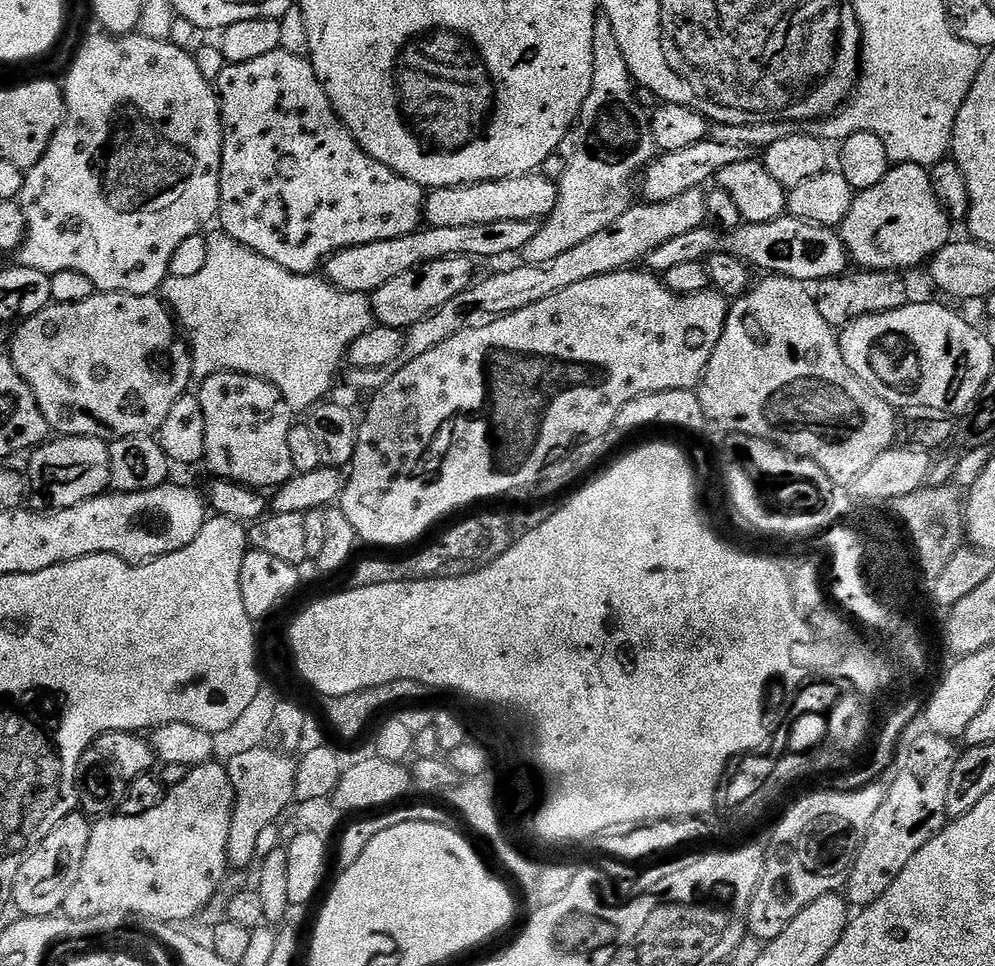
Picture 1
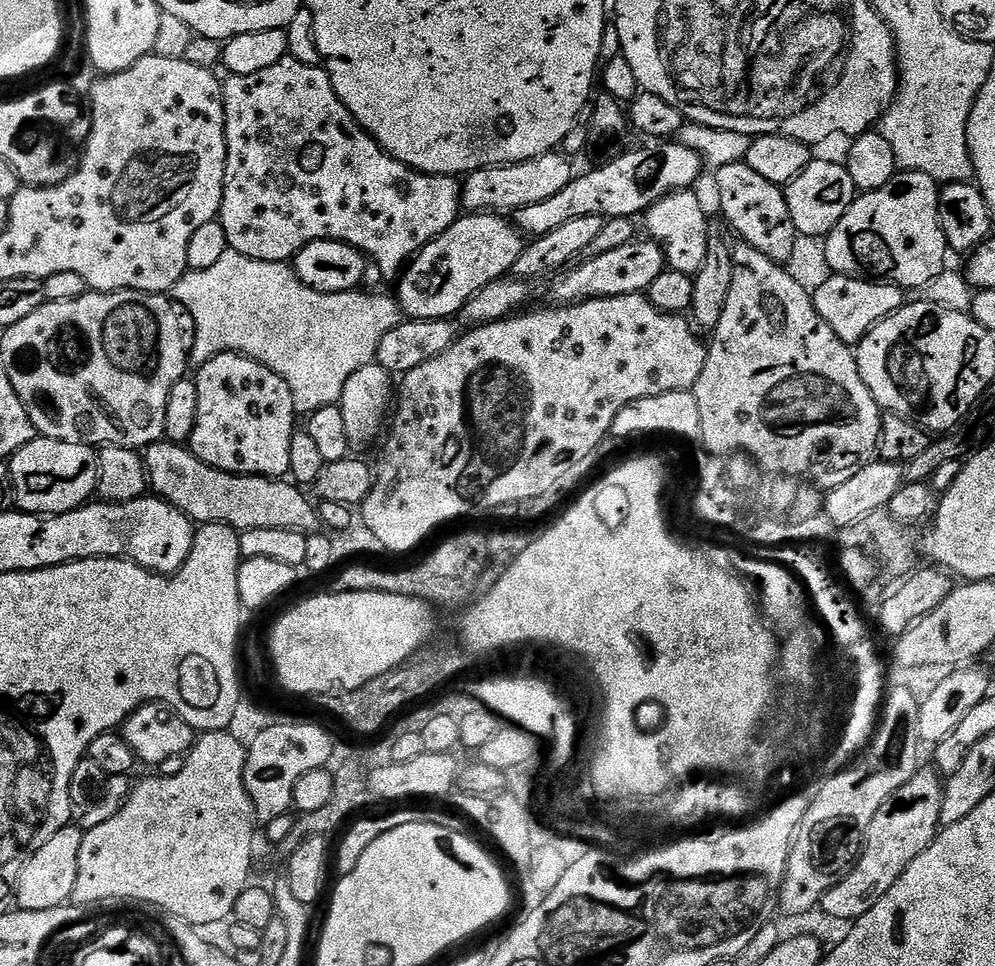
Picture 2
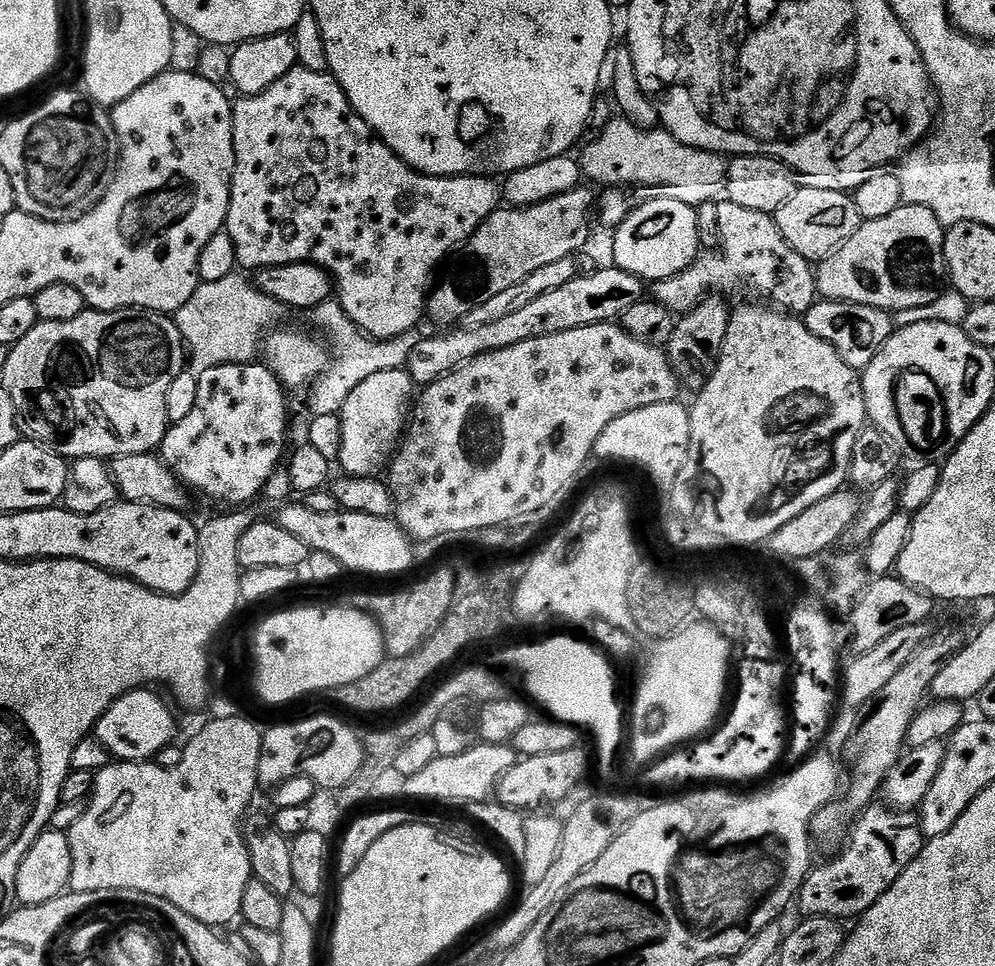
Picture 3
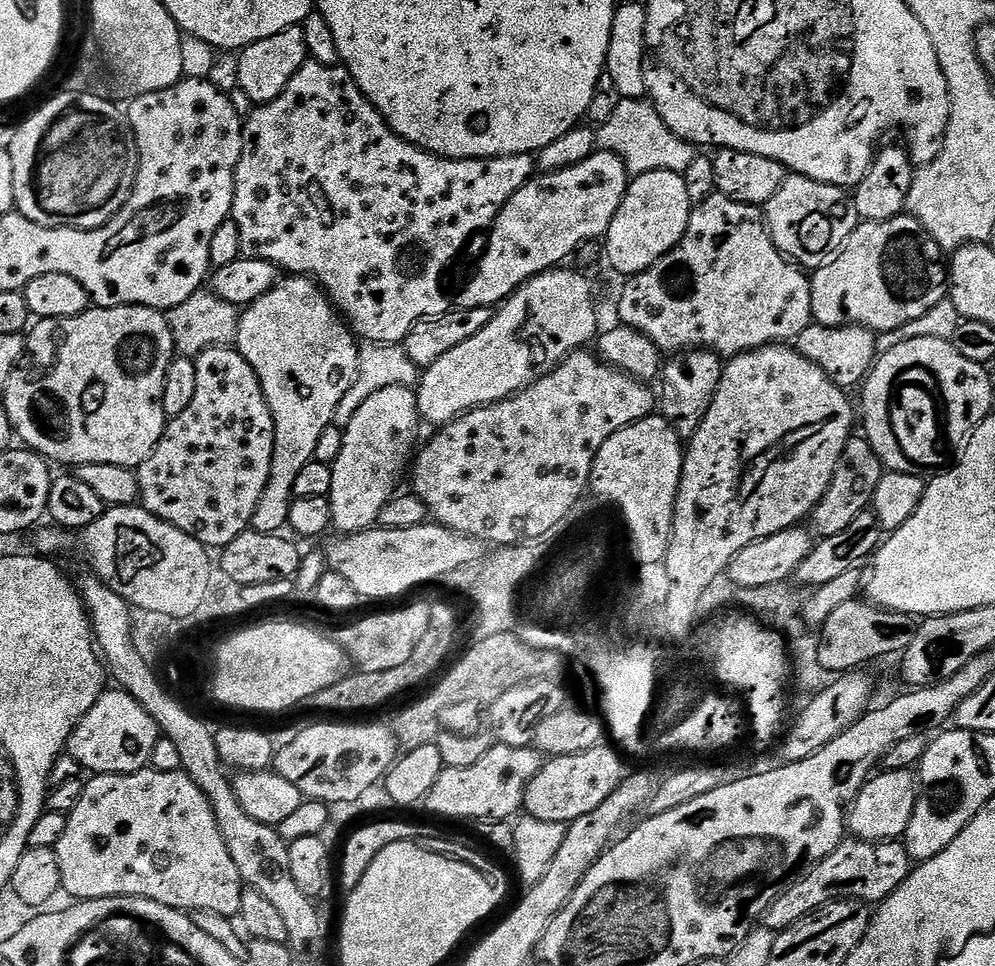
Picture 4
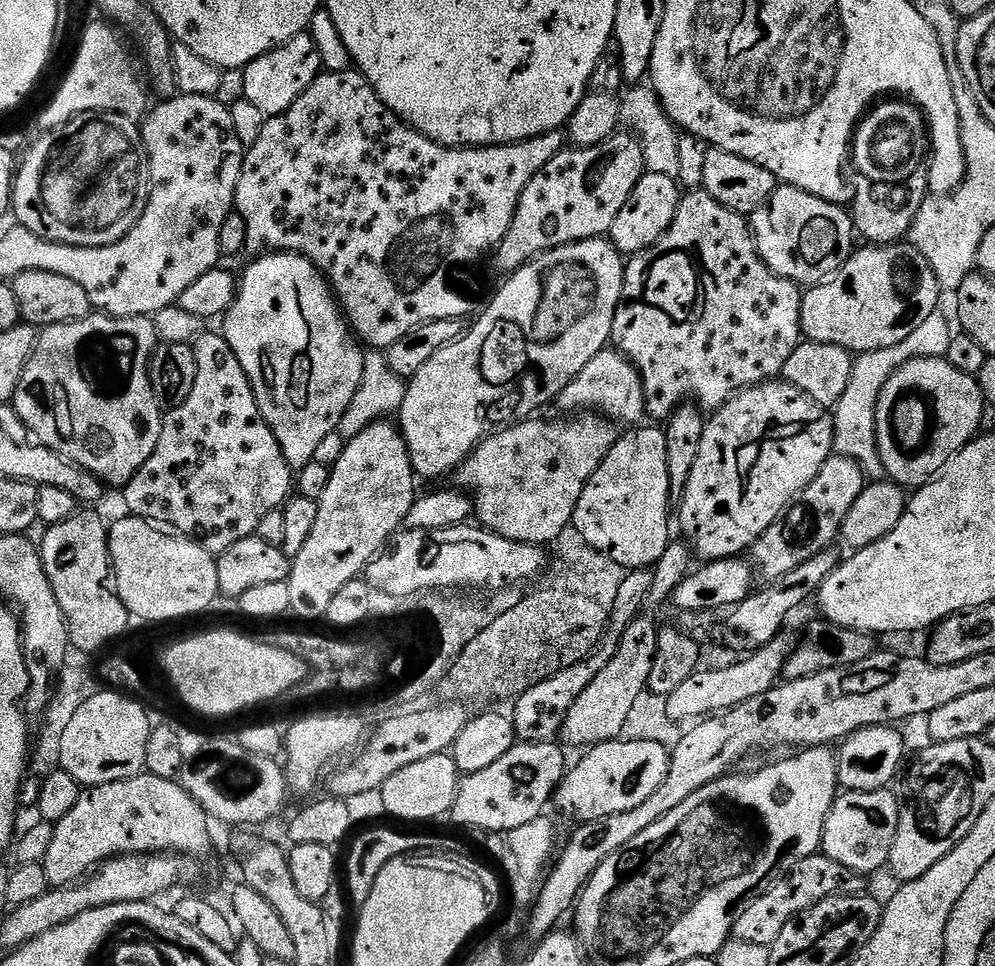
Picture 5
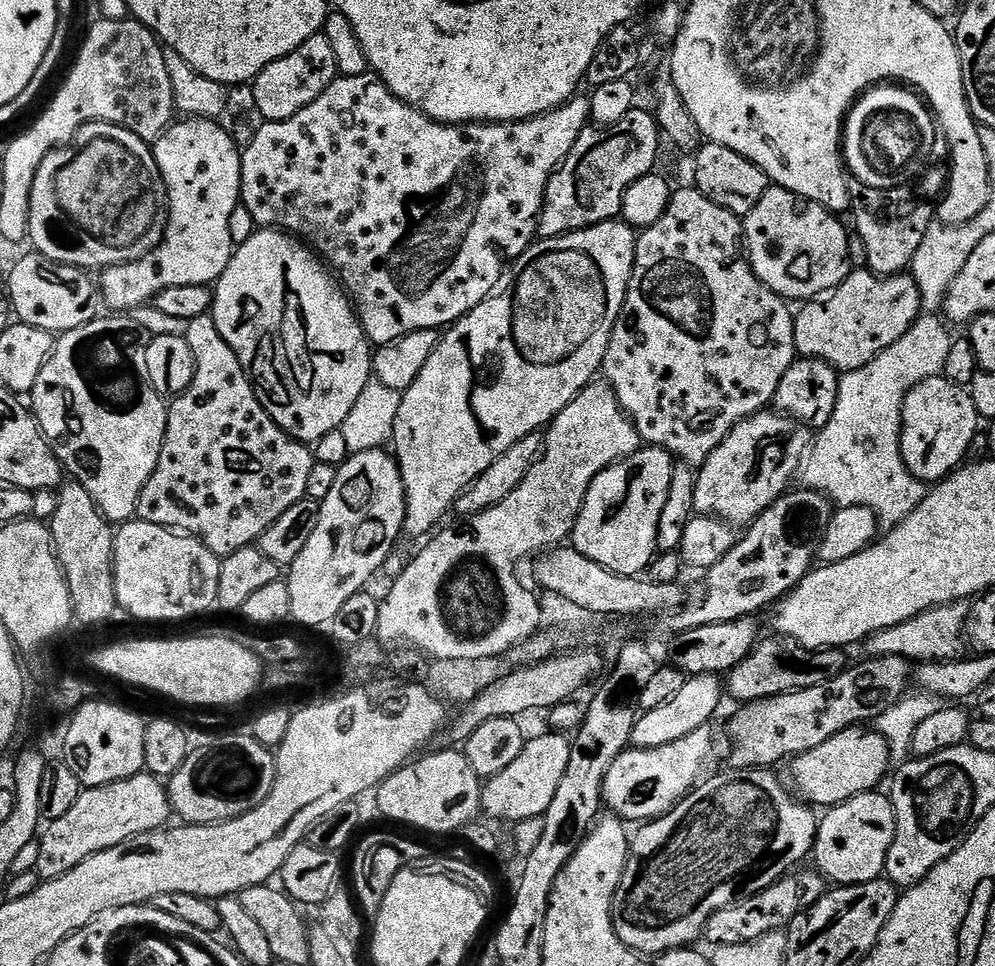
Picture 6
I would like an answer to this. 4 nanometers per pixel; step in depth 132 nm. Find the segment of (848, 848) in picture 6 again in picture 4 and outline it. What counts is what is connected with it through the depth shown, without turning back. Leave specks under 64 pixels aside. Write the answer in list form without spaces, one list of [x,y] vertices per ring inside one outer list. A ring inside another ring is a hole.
[[[907,768],[886,770],[882,776],[873,775],[852,801],[846,813],[846,828],[855,839],[865,842],[896,842],[910,826],[914,814],[918,776]]]

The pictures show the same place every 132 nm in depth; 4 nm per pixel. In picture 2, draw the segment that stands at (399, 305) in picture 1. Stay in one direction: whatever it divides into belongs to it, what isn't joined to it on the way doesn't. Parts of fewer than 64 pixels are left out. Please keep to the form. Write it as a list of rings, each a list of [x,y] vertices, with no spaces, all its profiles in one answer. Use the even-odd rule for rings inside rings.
[[[464,214],[435,240],[430,241],[421,252],[403,269],[400,280],[400,311],[408,320],[447,320],[455,317],[466,306],[466,302],[474,299],[490,282],[503,280],[520,256],[525,255],[526,240],[511,223],[507,224],[500,214]]]

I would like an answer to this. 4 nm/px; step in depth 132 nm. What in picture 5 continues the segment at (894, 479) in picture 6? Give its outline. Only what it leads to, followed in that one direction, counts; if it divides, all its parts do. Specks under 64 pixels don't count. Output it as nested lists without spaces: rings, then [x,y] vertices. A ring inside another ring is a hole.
[[[938,310],[906,342],[898,342],[898,346],[886,346],[886,350],[870,350],[861,352],[855,357],[850,382],[842,393],[842,398],[836,403],[834,419],[836,422],[835,451],[841,456],[857,460],[869,477],[876,478],[884,472],[880,461],[880,451],[876,441],[876,403],[886,386],[888,379],[897,372],[902,365],[911,360],[926,358],[927,356],[946,357],[950,350],[954,329],[948,325],[943,311]]]

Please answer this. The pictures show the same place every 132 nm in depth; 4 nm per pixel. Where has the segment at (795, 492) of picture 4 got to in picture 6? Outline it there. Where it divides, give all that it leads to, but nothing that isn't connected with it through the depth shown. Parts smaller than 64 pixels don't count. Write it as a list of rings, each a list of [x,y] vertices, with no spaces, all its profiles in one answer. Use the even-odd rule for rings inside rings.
[[[765,410],[754,414],[750,418],[746,418],[742,422],[738,422],[738,426],[734,426],[734,430],[730,430],[730,434],[726,434],[726,438],[714,450],[714,454],[710,454],[710,458],[706,458],[706,462],[699,465],[698,471],[696,472],[696,489],[694,490],[694,506],[696,507],[696,512],[701,516],[715,516],[716,519],[724,520],[733,526],[747,526],[751,524],[752,521],[757,520],[763,512],[767,512],[768,507],[770,507],[775,500],[779,500],[785,492],[789,491],[791,484],[788,483],[790,483],[791,480],[795,481],[797,479],[800,465],[813,439],[813,433],[806,425],[800,424],[796,420],[791,420],[790,417],[775,410]]]

